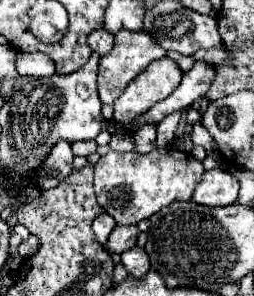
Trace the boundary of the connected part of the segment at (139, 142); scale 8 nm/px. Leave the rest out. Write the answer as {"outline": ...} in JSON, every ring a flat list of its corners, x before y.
{"outline":[[143,126,141,132,135,136,135,152,137,154,147,154,155,148,155,126]]}

